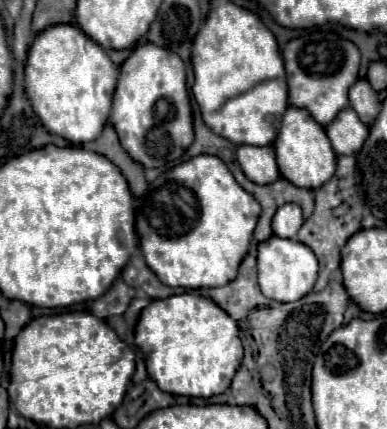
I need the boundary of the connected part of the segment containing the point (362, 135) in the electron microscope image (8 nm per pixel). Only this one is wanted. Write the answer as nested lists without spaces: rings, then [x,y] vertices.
[[[343,108],[331,124],[325,128],[337,154],[355,154],[361,150],[369,128],[359,120],[353,108]]]

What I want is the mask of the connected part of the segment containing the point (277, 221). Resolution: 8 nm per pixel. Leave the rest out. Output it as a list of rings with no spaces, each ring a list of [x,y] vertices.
[[[283,204],[273,216],[273,232],[281,238],[295,238],[303,224],[303,214],[297,204]]]

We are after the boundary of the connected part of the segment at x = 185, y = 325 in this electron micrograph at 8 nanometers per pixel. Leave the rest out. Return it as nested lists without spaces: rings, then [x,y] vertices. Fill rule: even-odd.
[[[201,294],[169,296],[163,300],[153,300],[149,306],[145,306],[141,310],[141,316],[135,328],[135,344],[145,354],[147,372],[153,380],[157,380],[157,386],[163,392],[179,394],[179,396],[209,398],[209,396],[225,392],[243,358],[243,346],[239,340],[237,322],[225,310],[221,310],[213,300],[203,298]]]

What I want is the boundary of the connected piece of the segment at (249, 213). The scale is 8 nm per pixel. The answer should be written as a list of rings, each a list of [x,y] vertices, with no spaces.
[[[199,154],[175,168],[163,172],[155,184],[149,184],[149,190],[137,200],[137,236],[143,250],[147,266],[159,276],[167,286],[183,288],[217,288],[235,280],[239,264],[249,250],[253,228],[261,206],[249,192],[245,192],[225,162],[217,156]]]

